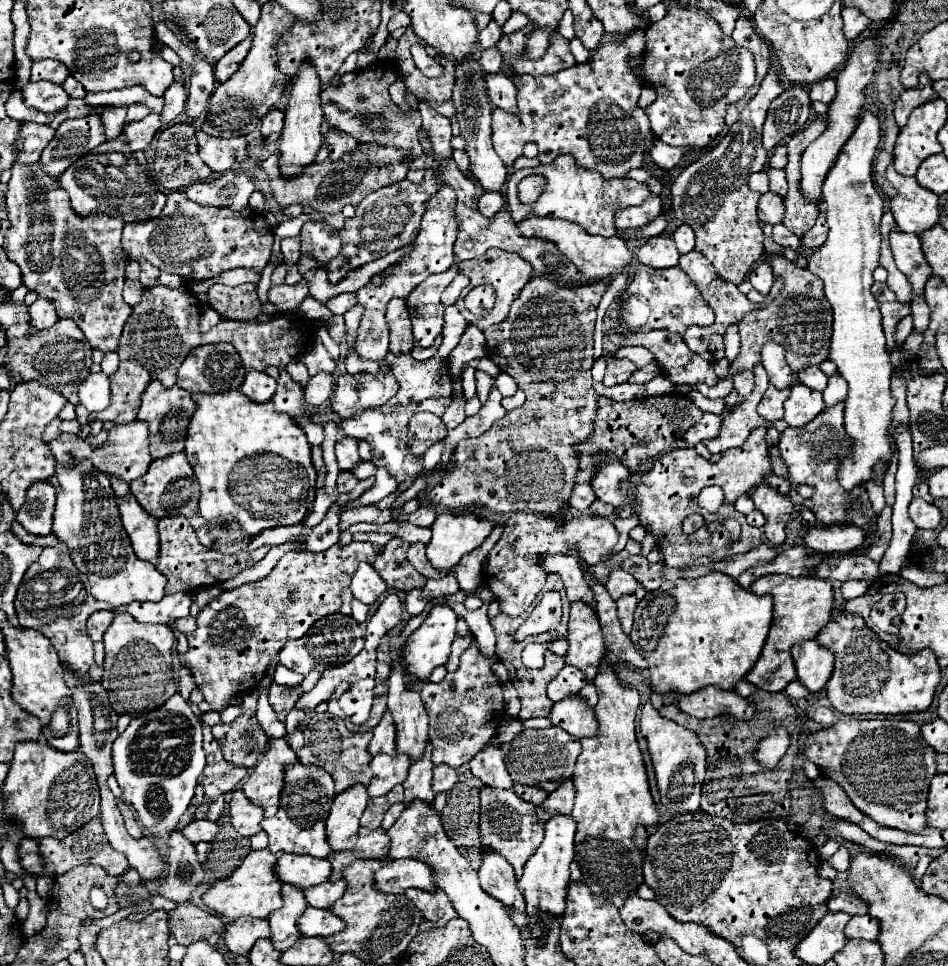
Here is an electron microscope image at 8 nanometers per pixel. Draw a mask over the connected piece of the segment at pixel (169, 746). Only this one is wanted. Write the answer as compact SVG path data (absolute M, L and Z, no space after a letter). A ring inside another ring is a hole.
M176 693L158 709L134 715L126 731L114 741L112 757L114 775L124 793L124 801L138 811L146 833L158 841L166 841L186 813L206 765L200 719L182 695Z

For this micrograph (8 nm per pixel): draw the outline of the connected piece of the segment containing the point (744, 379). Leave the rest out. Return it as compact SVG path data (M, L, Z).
M746 371L746 373L736 373L734 375L734 389L738 391L738 395L744 399L744 395L748 395L754 387L754 377L752 377L752 371Z

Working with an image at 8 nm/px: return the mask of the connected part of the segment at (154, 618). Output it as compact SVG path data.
M168 593L158 603L130 603L120 609L128 611L140 623L170 623L172 619L186 617L190 605L192 599L186 593Z

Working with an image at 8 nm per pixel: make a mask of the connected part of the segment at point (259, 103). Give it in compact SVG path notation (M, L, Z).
M262 5L260 21L252 29L252 35L254 35L252 49L248 51L240 69L226 83L220 83L208 101L210 105L202 125L204 133L218 135L218 137L248 135L258 127L262 117L280 101L286 87L290 85L290 79L286 79L286 75L278 71L276 45L278 45L278 39L286 35L286 31L290 31L292 23L294 23L294 17L290 13L284 13L282 7Z

